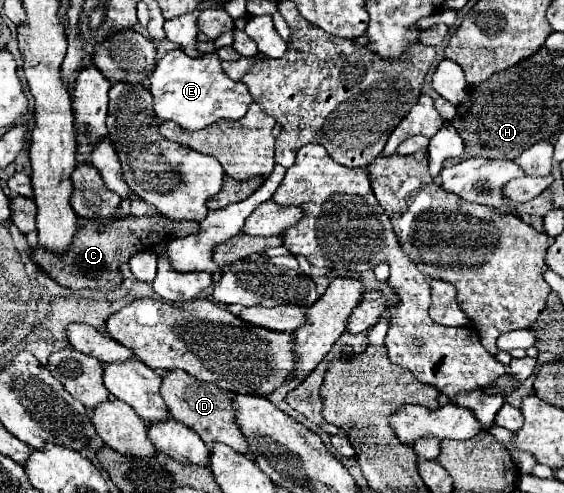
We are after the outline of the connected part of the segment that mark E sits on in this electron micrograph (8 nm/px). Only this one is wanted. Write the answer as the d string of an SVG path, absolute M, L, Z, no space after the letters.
M181 49L169 51L157 61L157 67L151 75L151 95L153 109L159 119L171 119L189 131L203 129L219 119L241 119L253 103L247 85L225 75L221 59L215 52L189 57Z

